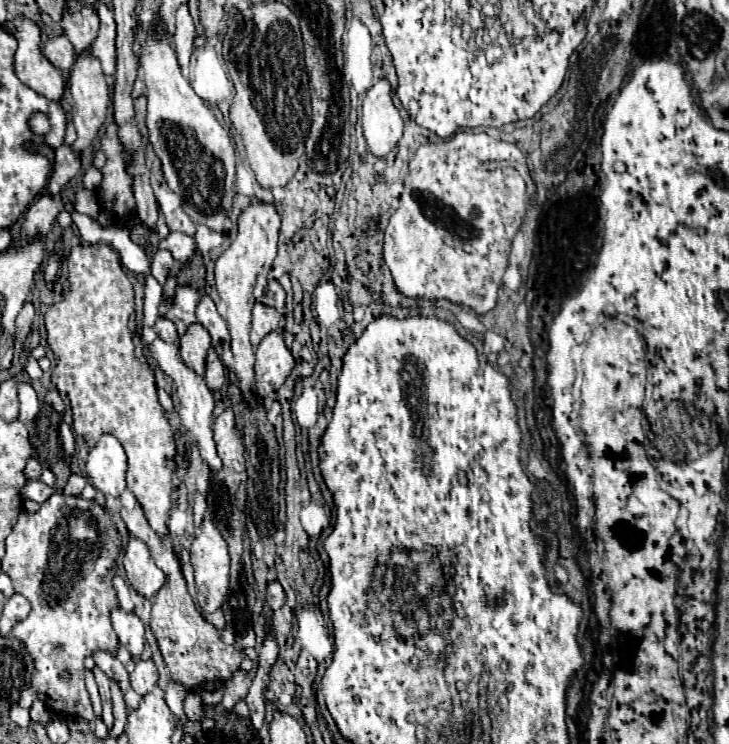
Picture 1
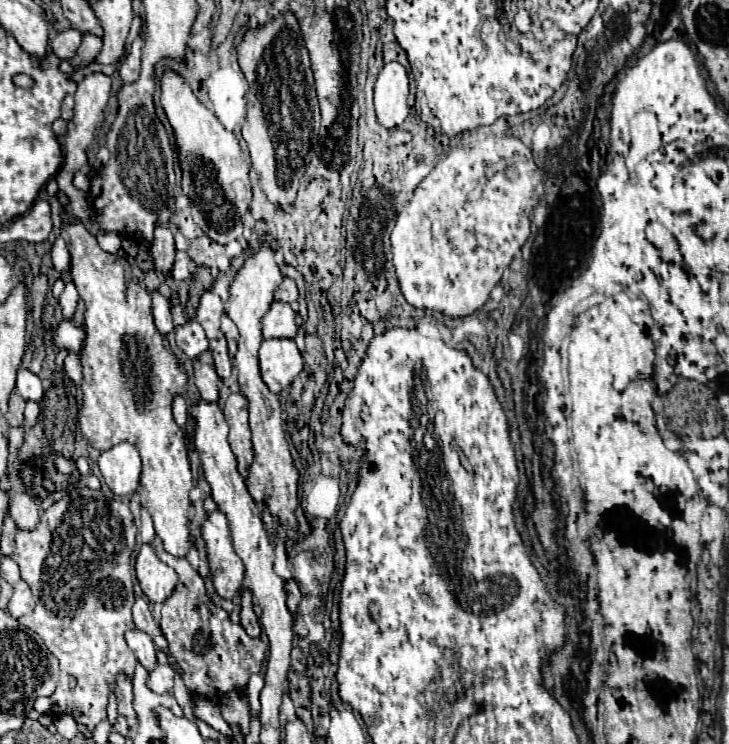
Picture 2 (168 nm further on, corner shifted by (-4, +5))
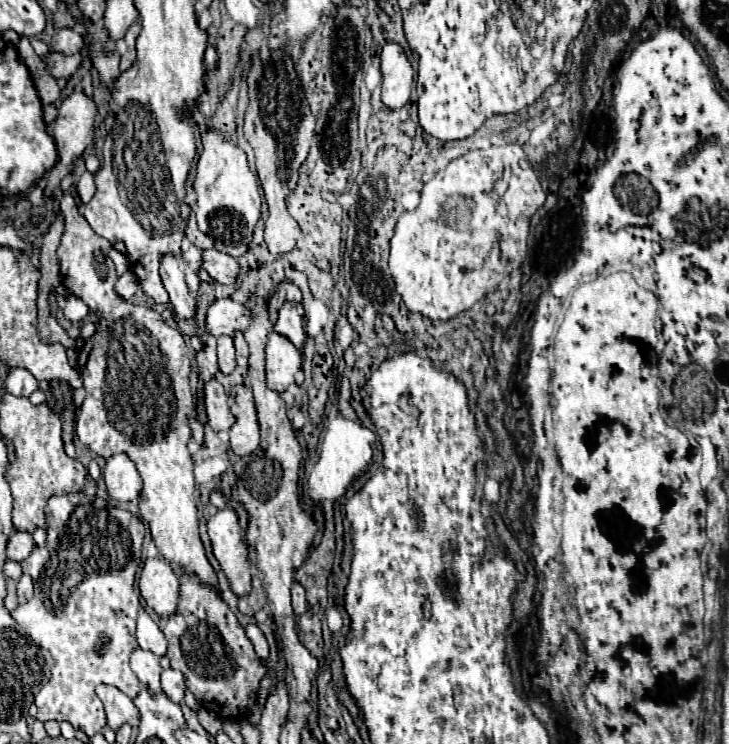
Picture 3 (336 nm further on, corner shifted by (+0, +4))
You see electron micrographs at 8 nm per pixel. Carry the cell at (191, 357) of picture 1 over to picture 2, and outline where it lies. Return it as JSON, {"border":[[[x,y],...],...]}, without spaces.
{"border":[[[207,350],[203,356],[199,356],[195,360],[195,384],[197,384],[201,398],[205,402],[217,402],[219,400],[221,378],[215,372],[211,350]]]}

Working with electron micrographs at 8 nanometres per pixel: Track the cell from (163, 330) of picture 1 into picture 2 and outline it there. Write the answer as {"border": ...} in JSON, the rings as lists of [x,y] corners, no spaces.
{"border":[[[189,320],[185,326],[175,328],[177,332],[177,346],[191,358],[199,358],[203,350],[209,348],[209,338],[205,336],[205,330],[199,326],[199,322]]]}

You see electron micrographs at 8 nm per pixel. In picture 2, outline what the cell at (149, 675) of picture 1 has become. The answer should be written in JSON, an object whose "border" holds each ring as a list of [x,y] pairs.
{"border":[[[157,664],[155,670],[149,672],[149,688],[157,694],[165,694],[173,690],[173,676],[175,670],[169,664]]]}

